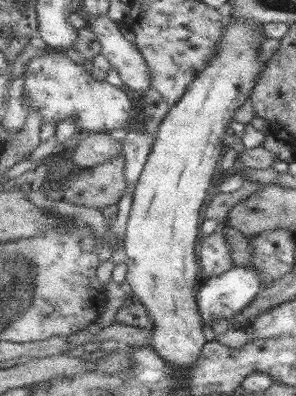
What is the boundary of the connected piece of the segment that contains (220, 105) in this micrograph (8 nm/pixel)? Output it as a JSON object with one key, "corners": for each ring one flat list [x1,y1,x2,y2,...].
{"corners":[[228,18,223,31,223,40,219,41,219,52,211,64,200,72,188,86,185,96,171,106,166,119,158,128,152,153,149,155,142,178,135,187,133,207,128,221,126,234,126,252,128,255,128,272,126,280,144,307,149,319,152,319,154,331,150,343,152,347,179,372,191,368,199,358,205,345,204,325,200,316,197,297,194,297,196,275,201,271,198,265,194,245,198,241,200,231,200,213,206,208,208,187,212,187,214,173,217,173,218,161,226,151,224,137,230,132,230,123,235,119,236,111,246,105,246,99,251,97,253,89,259,83,263,71,260,61,260,45,266,41,263,34,263,23,246,18]]}

